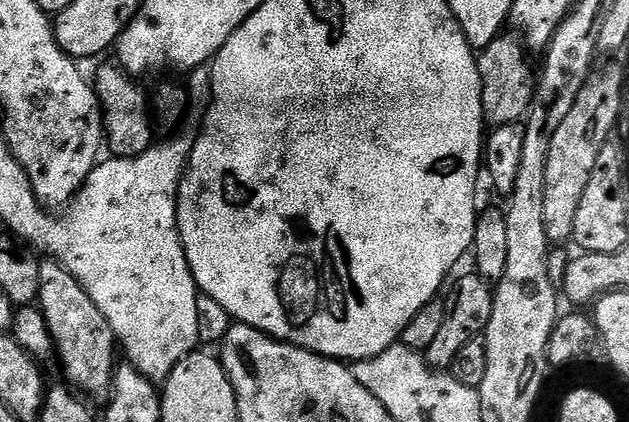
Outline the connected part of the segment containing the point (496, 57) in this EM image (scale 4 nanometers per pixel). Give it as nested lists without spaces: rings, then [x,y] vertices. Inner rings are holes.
[[[501,36],[486,49],[479,51],[480,79],[482,80],[482,112],[485,123],[495,128],[523,122],[527,118],[536,95],[537,71],[532,71],[529,51],[519,37]]]

